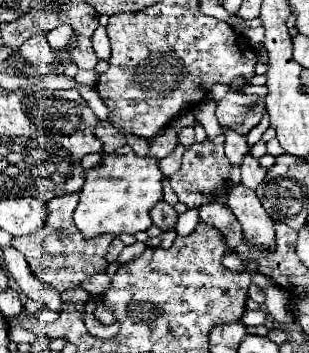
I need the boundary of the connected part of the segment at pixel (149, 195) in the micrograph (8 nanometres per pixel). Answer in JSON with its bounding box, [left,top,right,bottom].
[73,150,163,238]

